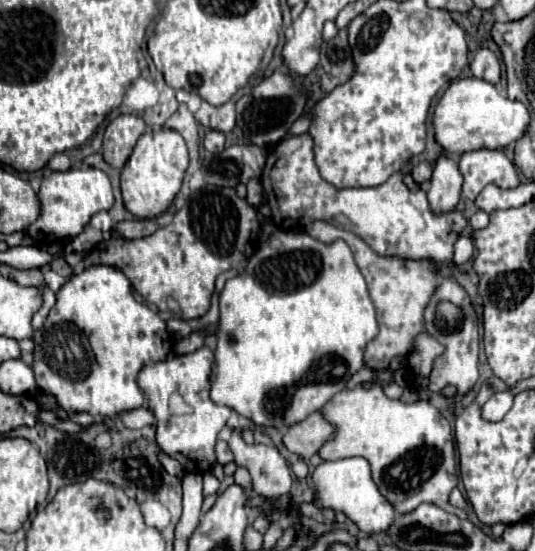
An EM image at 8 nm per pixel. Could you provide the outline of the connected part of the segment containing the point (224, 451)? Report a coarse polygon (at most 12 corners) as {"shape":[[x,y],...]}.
{"shape":[[218,441],[216,455],[218,463],[234,461],[234,455],[230,451],[226,441]]}

